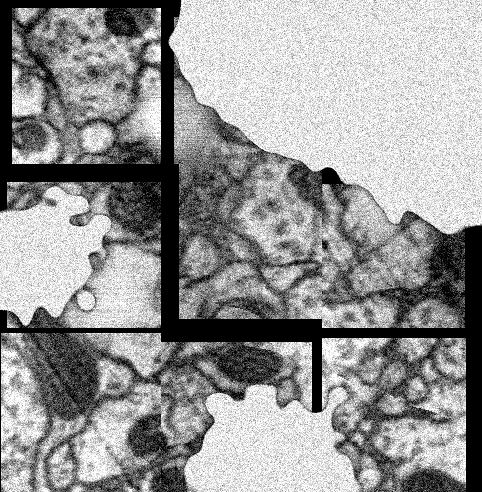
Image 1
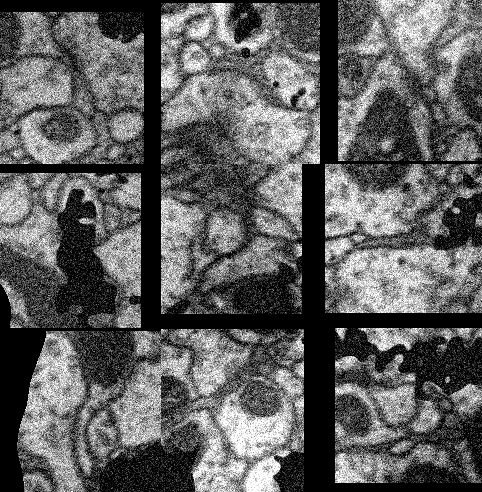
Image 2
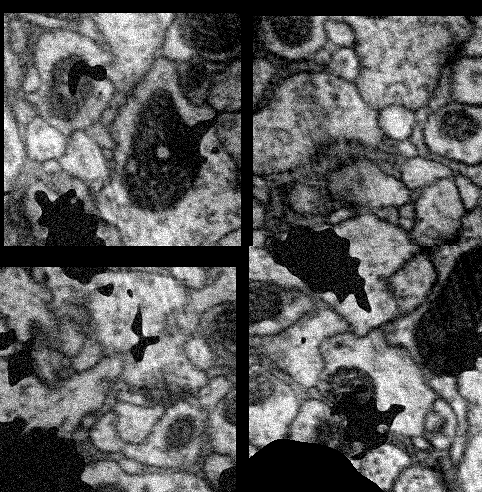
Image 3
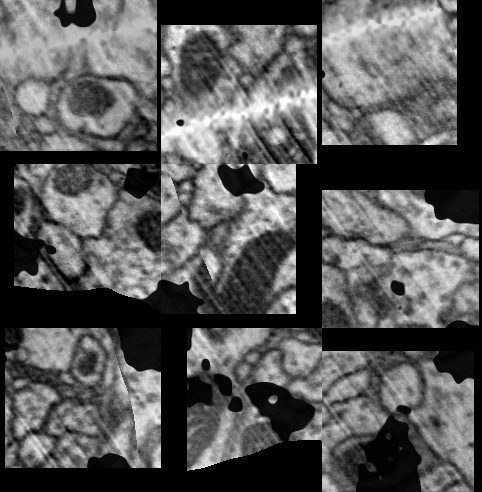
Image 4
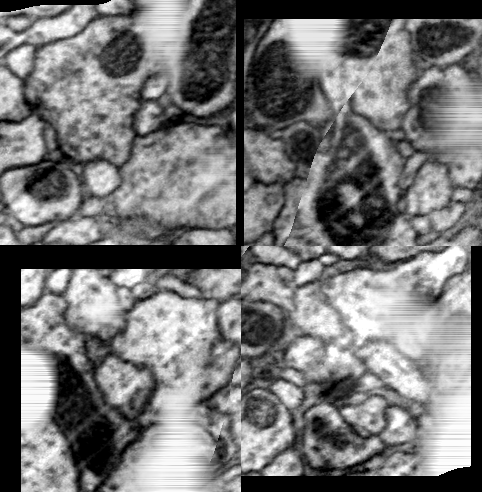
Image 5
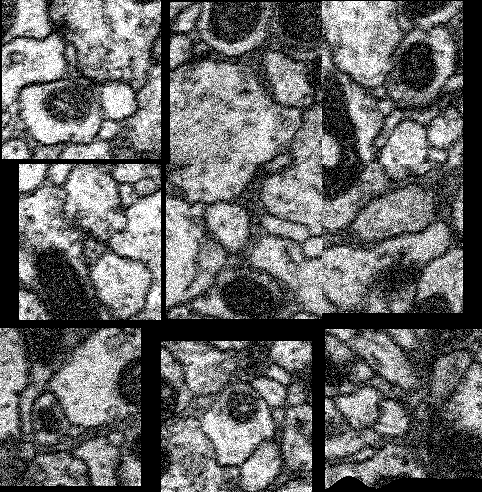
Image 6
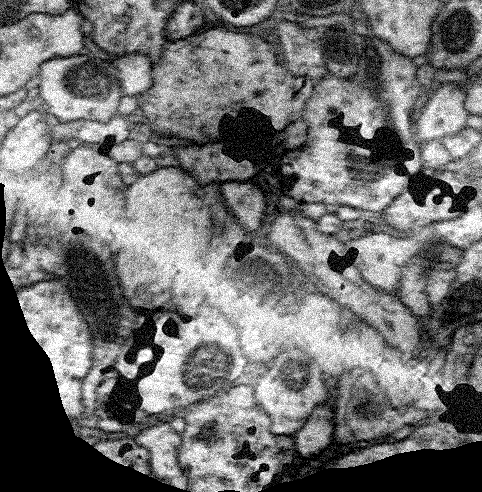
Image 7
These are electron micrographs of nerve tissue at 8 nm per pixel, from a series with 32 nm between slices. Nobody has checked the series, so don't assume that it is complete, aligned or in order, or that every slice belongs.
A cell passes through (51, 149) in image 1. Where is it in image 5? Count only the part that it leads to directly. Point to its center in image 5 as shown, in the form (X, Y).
(46, 192)

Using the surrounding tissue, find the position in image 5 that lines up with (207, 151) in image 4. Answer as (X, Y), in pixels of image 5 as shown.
(420, 202)

